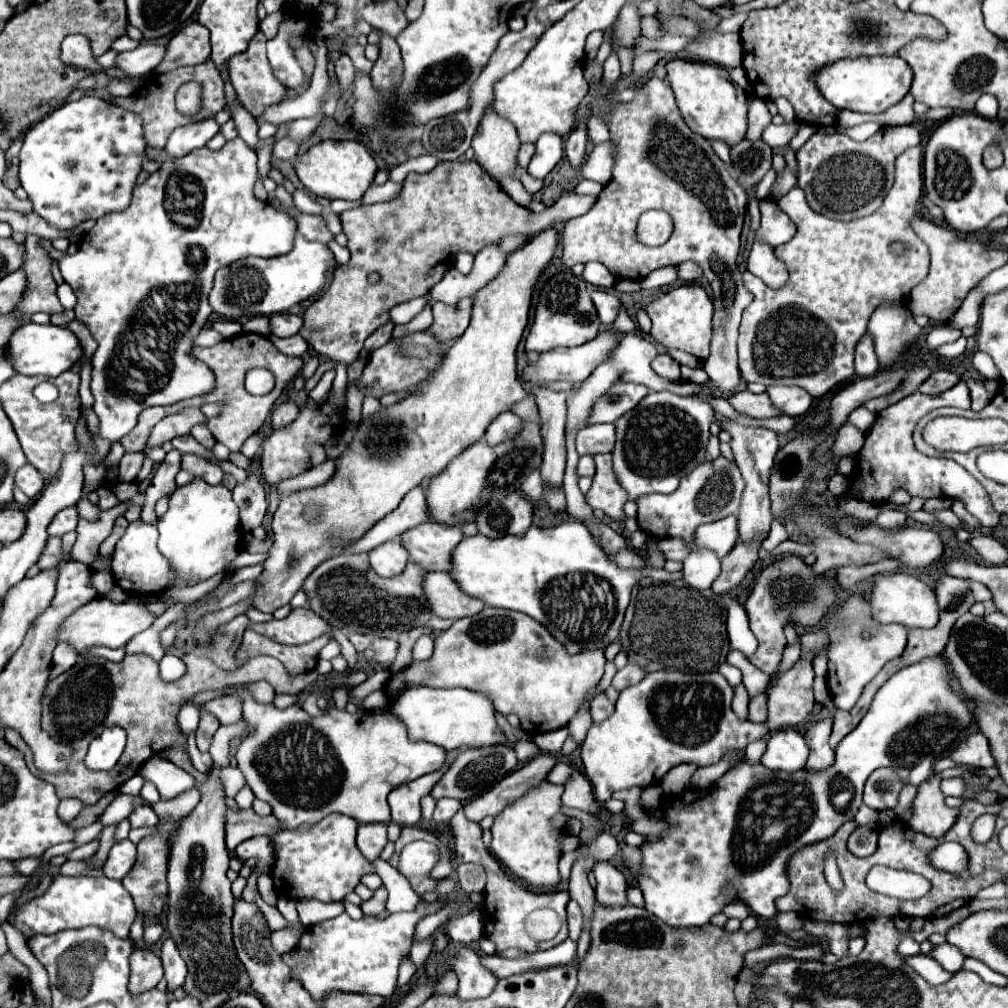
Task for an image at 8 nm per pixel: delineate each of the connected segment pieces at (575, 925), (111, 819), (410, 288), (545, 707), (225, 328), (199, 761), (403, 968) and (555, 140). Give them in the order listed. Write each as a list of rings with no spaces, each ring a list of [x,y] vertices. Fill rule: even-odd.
[[[570,899],[568,901],[568,927],[570,927],[570,939],[572,941],[576,941],[580,937],[582,925],[584,925],[584,915],[582,915],[578,903],[574,899]]]
[[[120,793],[120,795],[108,805],[106,813],[102,813],[96,821],[102,823],[104,827],[116,825],[116,823],[120,823],[122,819],[126,819],[128,813],[130,813],[136,805],[140,805],[140,803],[146,803],[146,801],[144,801],[142,797],[132,797],[132,795],[122,795],[122,793]]]
[[[446,161],[438,163],[428,173],[410,173],[404,179],[404,187],[400,195],[386,203],[374,203],[364,205],[352,211],[344,211],[340,215],[342,231],[348,237],[348,251],[350,261],[346,265],[338,265],[334,271],[334,279],[330,287],[324,291],[322,297],[318,297],[304,313],[304,325],[298,331],[298,335],[322,357],[352,365],[370,333],[374,333],[378,327],[390,321],[390,309],[398,303],[410,301],[414,297],[426,295],[432,285],[436,285],[446,269],[454,265],[454,247],[464,245],[466,253],[476,255],[480,249],[484,249],[488,243],[500,243],[508,235],[536,235],[560,221],[568,221],[572,217],[584,215],[592,205],[594,197],[590,195],[578,195],[578,193],[566,193],[556,201],[552,207],[534,213],[526,207],[518,205],[510,195],[502,191],[500,185],[494,183],[494,179],[476,163],[458,163],[458,161]],[[376,271],[380,275],[380,281],[376,285],[368,283],[368,273]]]
[[[486,607],[478,615],[458,619],[448,631],[436,637],[434,655],[424,663],[408,665],[386,683],[390,699],[408,687],[464,687],[488,695],[502,715],[518,715],[520,727],[534,735],[564,727],[578,711],[590,687],[604,675],[604,651],[580,651],[568,655],[546,627],[524,613]],[[430,669],[432,673],[422,673]]]
[[[216,321],[216,323],[212,323],[212,329],[222,333],[224,337],[240,335],[242,333],[242,325],[238,321]]]
[[[194,733],[188,735],[188,743],[186,743],[186,749],[190,753],[190,759],[192,759],[192,765],[198,769],[198,771],[210,771],[212,769],[212,757],[208,753],[200,753],[196,749],[196,743],[194,743]]]
[[[404,959],[404,963],[400,965],[400,979],[398,979],[398,989],[404,987],[406,983],[410,983],[412,975],[416,973],[416,965],[410,959]]]
[[[544,133],[536,141],[536,153],[528,165],[528,175],[534,179],[544,179],[560,159],[562,159],[562,137],[554,133]]]

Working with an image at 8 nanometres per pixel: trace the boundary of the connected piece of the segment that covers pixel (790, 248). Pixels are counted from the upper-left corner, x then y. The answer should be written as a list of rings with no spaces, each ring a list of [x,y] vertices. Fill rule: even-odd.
[[[916,145],[904,151],[896,159],[896,175],[892,191],[888,191],[882,207],[856,221],[832,221],[816,211],[812,211],[804,199],[804,191],[794,187],[788,195],[778,201],[778,207],[788,213],[796,223],[798,231],[792,241],[774,249],[776,257],[784,261],[788,269],[788,283],[780,289],[770,289],[762,279],[742,273],[746,289],[754,295],[754,301],[744,309],[738,337],[738,355],[740,355],[740,373],[746,383],[762,385],[798,385],[806,389],[812,397],[822,397],[834,385],[850,379],[854,375],[854,347],[858,339],[866,333],[870,313],[878,307],[880,301],[908,301],[908,293],[928,275],[930,255],[926,243],[914,233],[908,225],[912,219],[918,199],[922,197],[922,153],[924,147]],[[890,241],[904,241],[908,251],[900,257],[890,253]]]

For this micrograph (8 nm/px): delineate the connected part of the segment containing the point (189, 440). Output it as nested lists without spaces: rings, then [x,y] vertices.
[[[186,435],[186,437],[176,437],[176,439],[172,439],[172,445],[174,445],[174,449],[180,449],[182,453],[212,455],[212,451],[208,451],[208,449],[204,449],[200,443],[196,443],[192,435]]]

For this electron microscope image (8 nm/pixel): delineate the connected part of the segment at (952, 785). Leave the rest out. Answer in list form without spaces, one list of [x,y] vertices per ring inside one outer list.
[[[944,779],[944,783],[942,783],[942,791],[944,791],[944,795],[964,797],[964,793],[968,791],[968,785],[964,783],[964,779]]]

